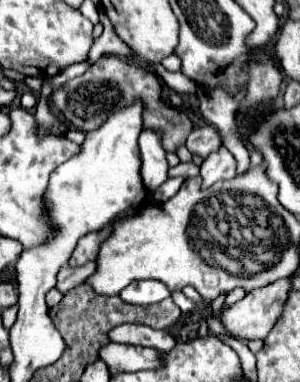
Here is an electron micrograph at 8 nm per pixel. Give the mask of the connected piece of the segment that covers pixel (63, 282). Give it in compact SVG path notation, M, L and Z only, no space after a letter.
M90 261L90 263L86 263L86 265L80 265L80 267L62 267L60 269L60 277L58 277L58 283L56 283L56 289L60 291L60 293L66 293L66 291L70 291L70 289L74 289L76 285L80 285L82 281L84 281L84 277L88 277L88 275L92 275L92 271L96 271L94 269L94 261Z

